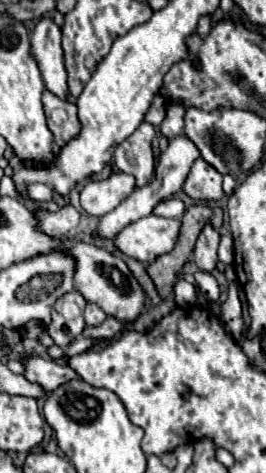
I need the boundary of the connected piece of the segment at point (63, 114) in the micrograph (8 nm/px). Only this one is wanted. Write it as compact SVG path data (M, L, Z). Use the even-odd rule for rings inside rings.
M48 89L42 93L42 105L44 105L48 129L52 131L54 143L58 147L62 147L66 141L70 141L72 137L76 137L80 133L82 125L76 115L76 105L68 103L64 99L58 99Z

